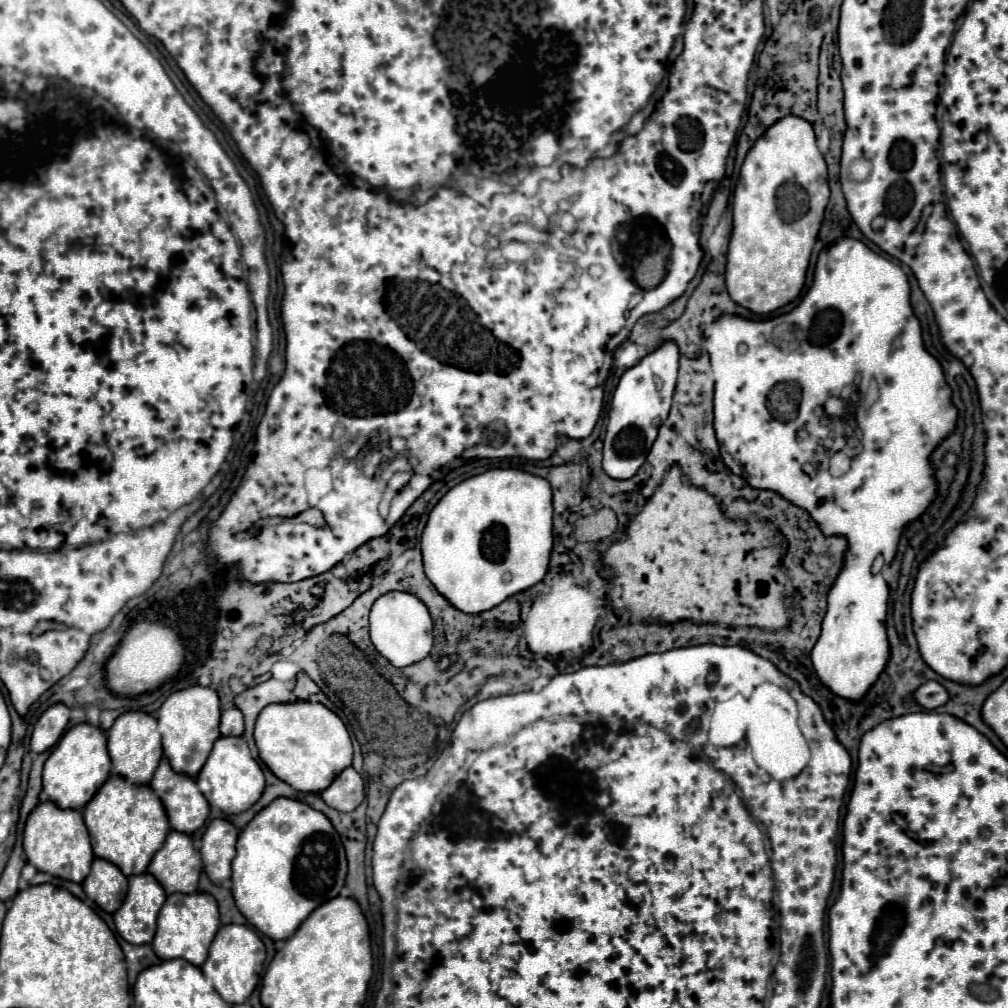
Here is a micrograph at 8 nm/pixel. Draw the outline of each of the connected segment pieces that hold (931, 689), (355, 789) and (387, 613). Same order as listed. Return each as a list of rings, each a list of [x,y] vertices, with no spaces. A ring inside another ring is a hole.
[[[930,681],[930,683],[920,685],[920,687],[914,691],[914,699],[916,699],[916,703],[922,705],[924,709],[932,711],[932,709],[936,709],[936,707],[940,707],[940,705],[946,703],[948,693],[946,693],[946,689],[944,689],[940,683]]]
[[[346,767],[320,795],[338,811],[354,811],[364,799],[364,781],[354,767]]]
[[[390,591],[378,597],[370,611],[370,639],[380,655],[384,655],[394,667],[406,667],[424,659],[434,643],[432,619],[426,605],[412,593]]]

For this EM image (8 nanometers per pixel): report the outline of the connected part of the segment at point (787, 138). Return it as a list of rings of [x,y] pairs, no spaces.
[[[786,115],[778,119],[778,123],[768,127],[762,139],[758,139],[748,151],[734,189],[734,219],[726,263],[726,287],[730,297],[738,305],[754,313],[772,313],[798,297],[804,285],[810,253],[822,225],[828,197],[830,189],[826,161],[816,145],[812,125],[806,119],[798,119],[796,115]]]

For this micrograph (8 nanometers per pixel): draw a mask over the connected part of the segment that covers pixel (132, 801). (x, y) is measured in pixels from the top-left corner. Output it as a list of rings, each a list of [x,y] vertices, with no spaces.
[[[116,773],[106,779],[92,801],[82,809],[82,815],[90,831],[94,855],[120,867],[124,875],[138,875],[138,871],[146,871],[154,851],[162,847],[170,831],[166,809],[158,795],[154,795],[154,789],[150,789],[150,785],[132,783]]]

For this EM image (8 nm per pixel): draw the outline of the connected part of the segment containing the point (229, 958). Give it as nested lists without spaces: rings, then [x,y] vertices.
[[[230,923],[218,929],[210,945],[208,959],[200,969],[206,975],[206,979],[214,985],[214,989],[222,995],[222,999],[226,999],[226,1003],[230,1005],[236,1005],[236,1003],[244,1003],[258,985],[264,973],[264,961],[266,961],[266,947],[258,937],[258,933],[248,925]]]

